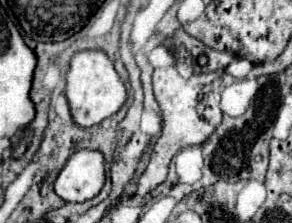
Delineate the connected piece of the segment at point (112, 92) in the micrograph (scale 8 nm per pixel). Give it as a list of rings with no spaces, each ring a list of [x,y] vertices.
[[[104,51],[74,53],[66,71],[66,99],[76,125],[92,127],[114,115],[126,101],[126,89]]]

